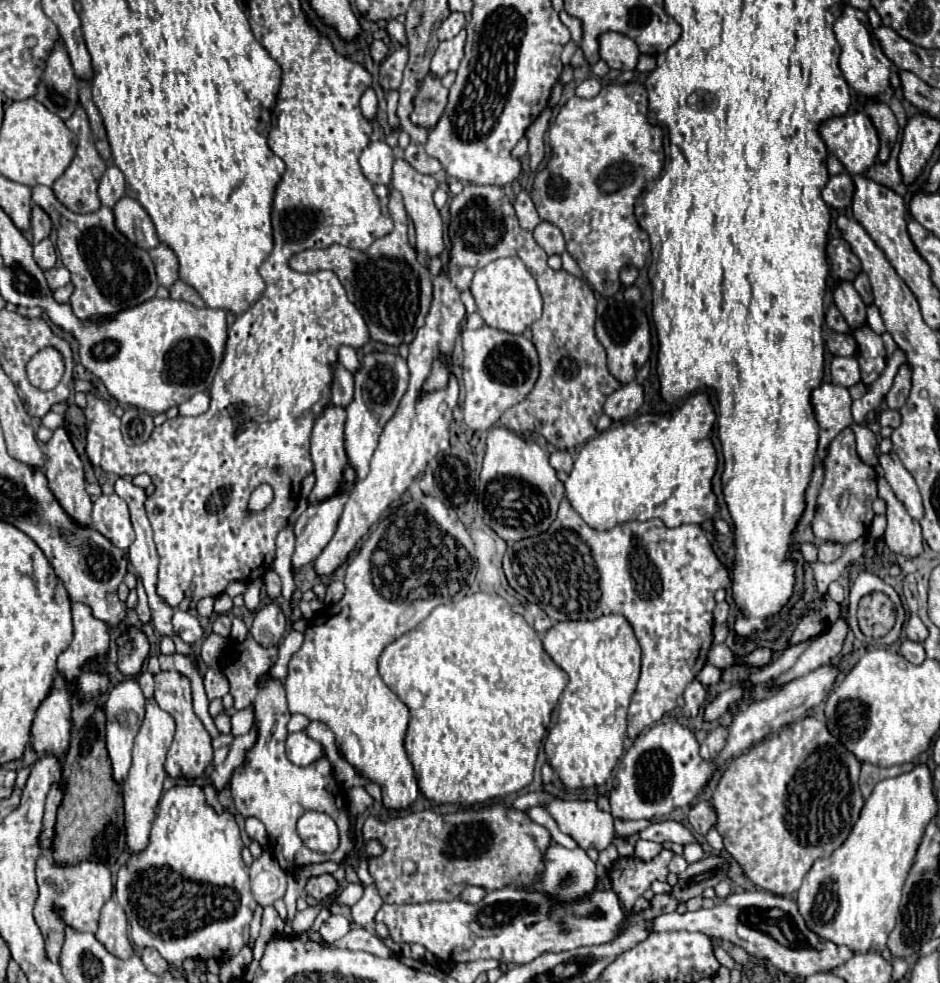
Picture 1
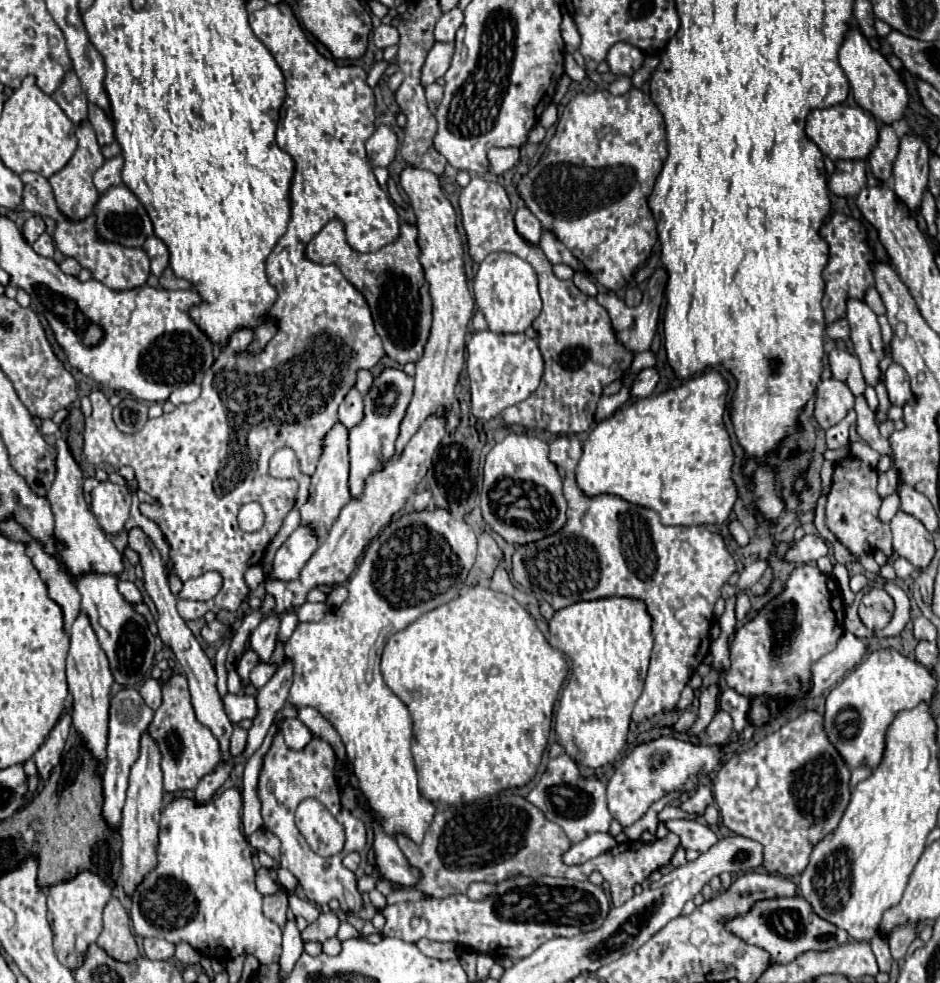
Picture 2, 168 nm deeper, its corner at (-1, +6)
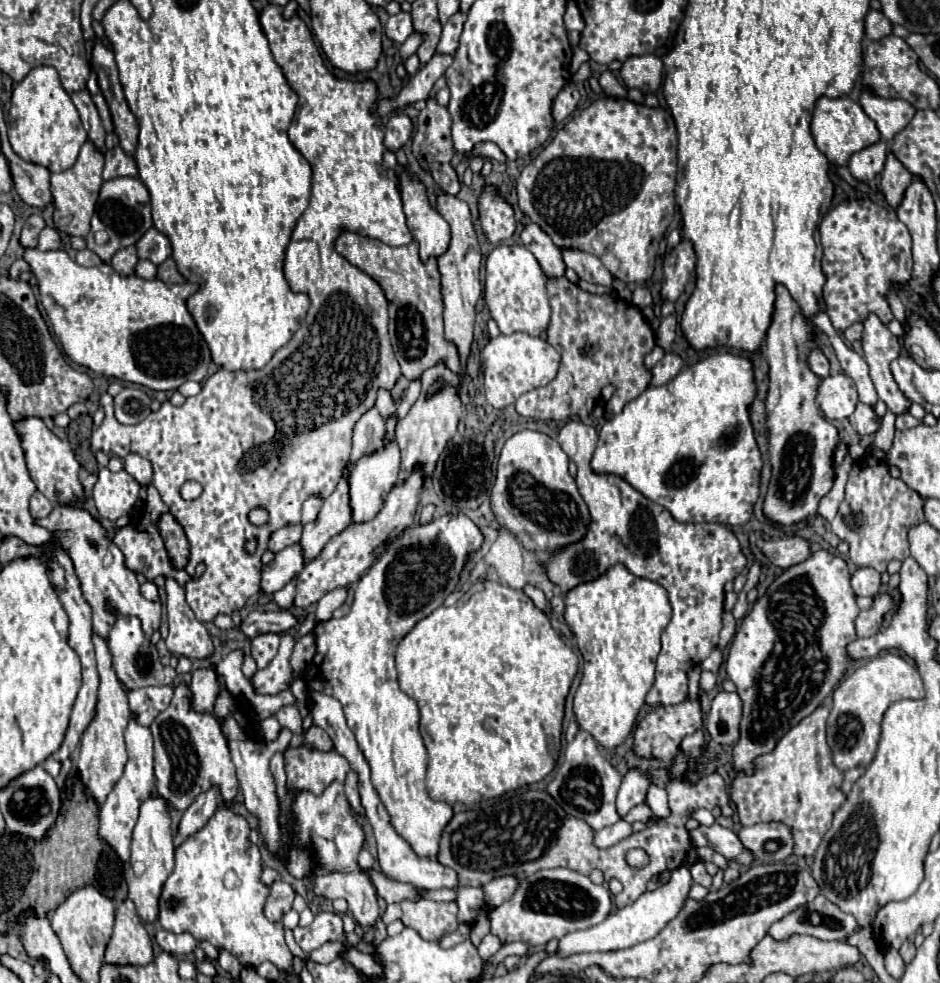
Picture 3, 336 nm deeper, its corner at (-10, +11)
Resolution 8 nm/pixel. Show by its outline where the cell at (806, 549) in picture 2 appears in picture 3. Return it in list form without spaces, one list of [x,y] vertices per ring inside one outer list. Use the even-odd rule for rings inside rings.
[[[787,536],[787,538],[779,538],[779,540],[769,540],[769,542],[763,540],[763,542],[759,542],[759,548],[771,560],[773,566],[779,566],[783,570],[793,564],[803,562],[811,554],[807,540],[803,540],[799,536]]]

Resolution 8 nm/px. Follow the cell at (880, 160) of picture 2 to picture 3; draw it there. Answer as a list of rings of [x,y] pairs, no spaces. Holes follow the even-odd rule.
[[[889,154],[885,162],[885,170],[881,174],[881,188],[891,208],[897,208],[901,204],[905,188],[911,184],[911,180],[913,180],[911,172],[907,172],[907,168],[903,168],[903,164],[899,164],[899,160],[895,160]]]

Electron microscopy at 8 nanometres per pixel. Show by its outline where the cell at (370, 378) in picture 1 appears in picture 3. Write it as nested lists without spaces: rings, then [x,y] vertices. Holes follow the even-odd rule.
[[[395,416],[387,420],[387,434],[389,434],[389,442],[385,448],[363,456],[351,476],[349,476],[349,506],[351,506],[351,518],[353,522],[361,524],[361,522],[369,522],[371,518],[377,516],[377,512],[381,510],[387,494],[395,488],[397,484],[397,474],[399,474],[399,446],[395,444]]]

